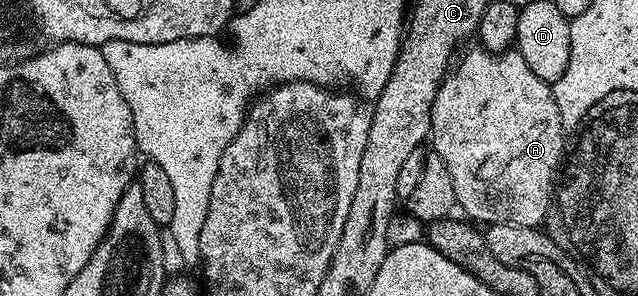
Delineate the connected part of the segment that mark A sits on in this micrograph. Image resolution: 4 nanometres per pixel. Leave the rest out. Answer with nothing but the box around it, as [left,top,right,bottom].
[430,47,566,228]

